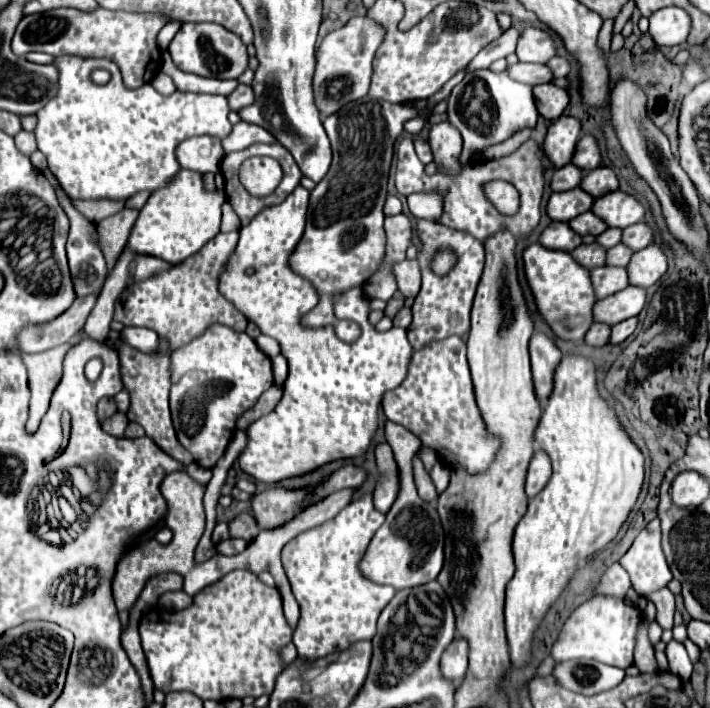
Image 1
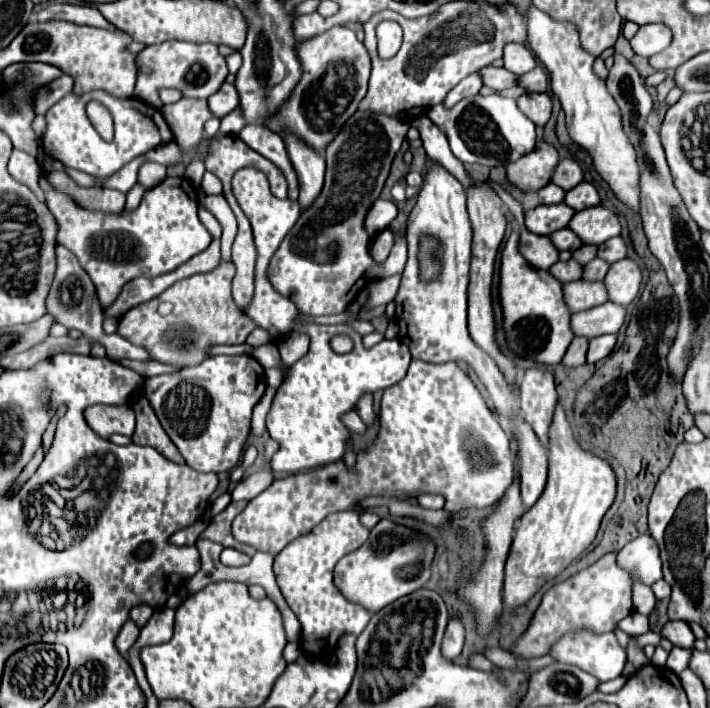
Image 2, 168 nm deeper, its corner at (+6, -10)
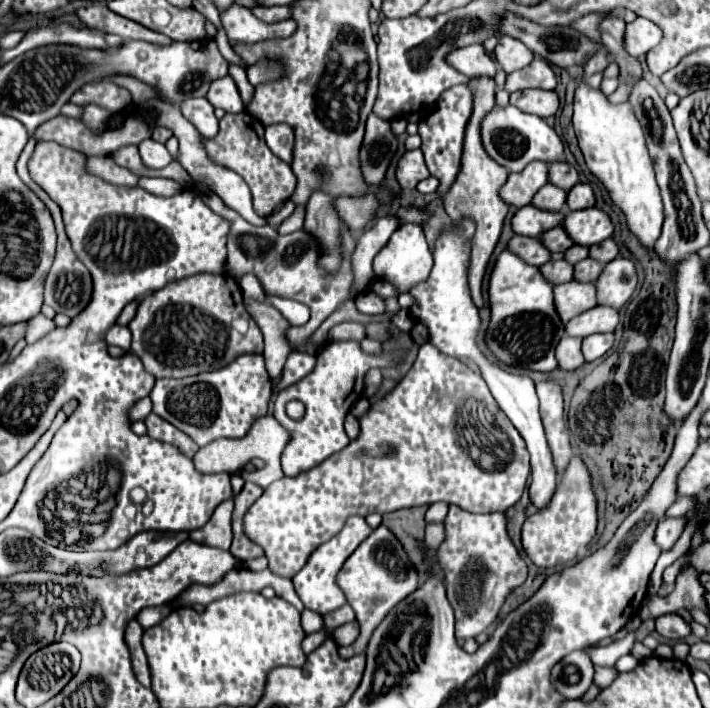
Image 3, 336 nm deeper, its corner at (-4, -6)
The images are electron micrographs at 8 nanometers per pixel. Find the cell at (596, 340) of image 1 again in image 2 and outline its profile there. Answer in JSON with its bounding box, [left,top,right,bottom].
[562,337,588,367]

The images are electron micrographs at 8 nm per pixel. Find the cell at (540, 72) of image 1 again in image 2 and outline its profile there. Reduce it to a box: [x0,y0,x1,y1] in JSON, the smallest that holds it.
[480,65,518,91]

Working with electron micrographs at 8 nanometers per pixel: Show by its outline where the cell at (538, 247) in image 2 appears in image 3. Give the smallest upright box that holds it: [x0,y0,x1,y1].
[508,235,550,267]

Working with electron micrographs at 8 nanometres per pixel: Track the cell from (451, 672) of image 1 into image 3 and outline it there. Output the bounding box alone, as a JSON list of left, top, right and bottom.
[438,505,528,641]

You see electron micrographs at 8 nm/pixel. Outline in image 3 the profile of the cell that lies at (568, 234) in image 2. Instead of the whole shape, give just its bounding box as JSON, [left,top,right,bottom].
[540,227,574,251]

